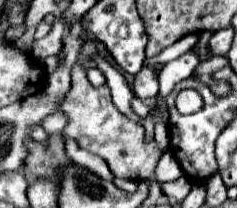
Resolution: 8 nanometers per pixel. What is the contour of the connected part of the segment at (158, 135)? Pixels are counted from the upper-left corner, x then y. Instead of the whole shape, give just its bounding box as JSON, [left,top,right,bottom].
[155,122,169,152]

